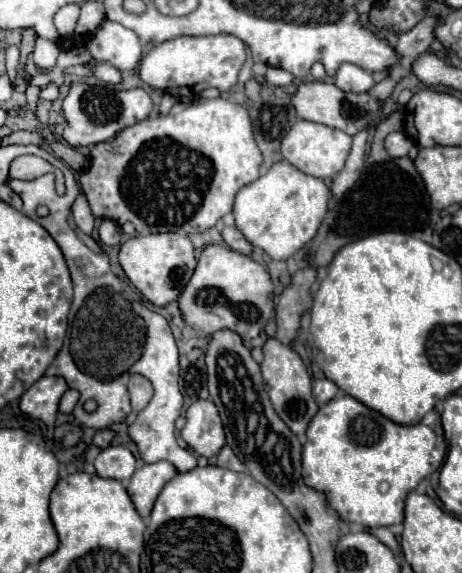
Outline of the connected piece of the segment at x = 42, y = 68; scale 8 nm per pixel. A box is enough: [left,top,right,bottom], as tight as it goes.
[32,37,60,73]

